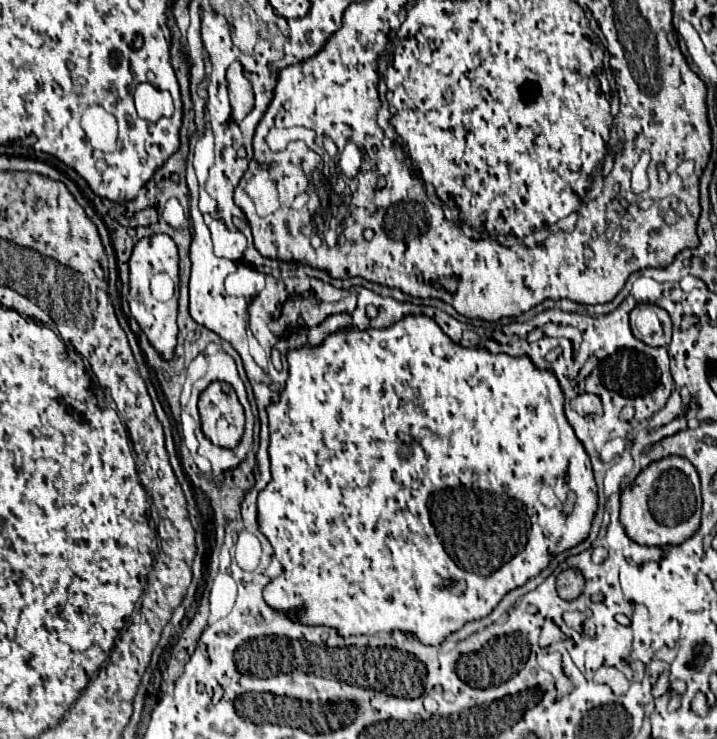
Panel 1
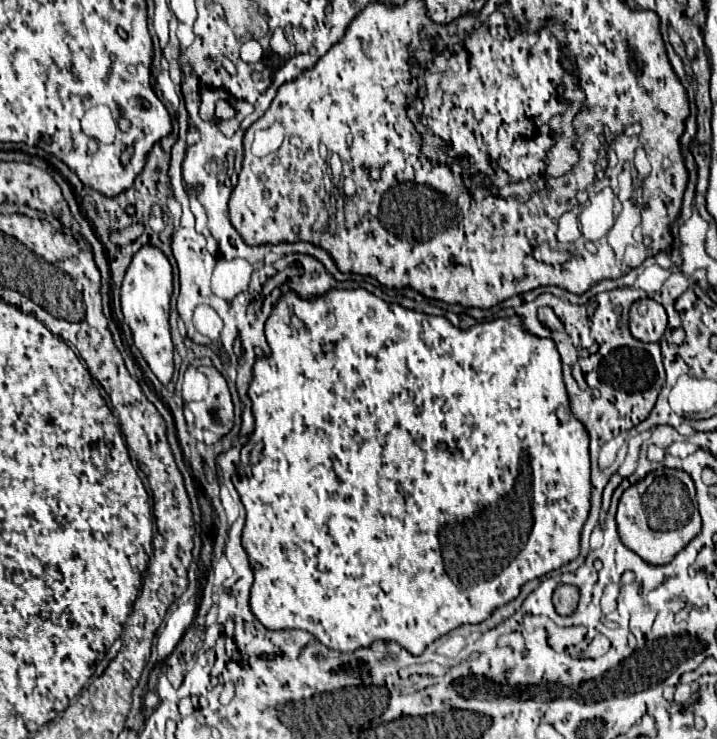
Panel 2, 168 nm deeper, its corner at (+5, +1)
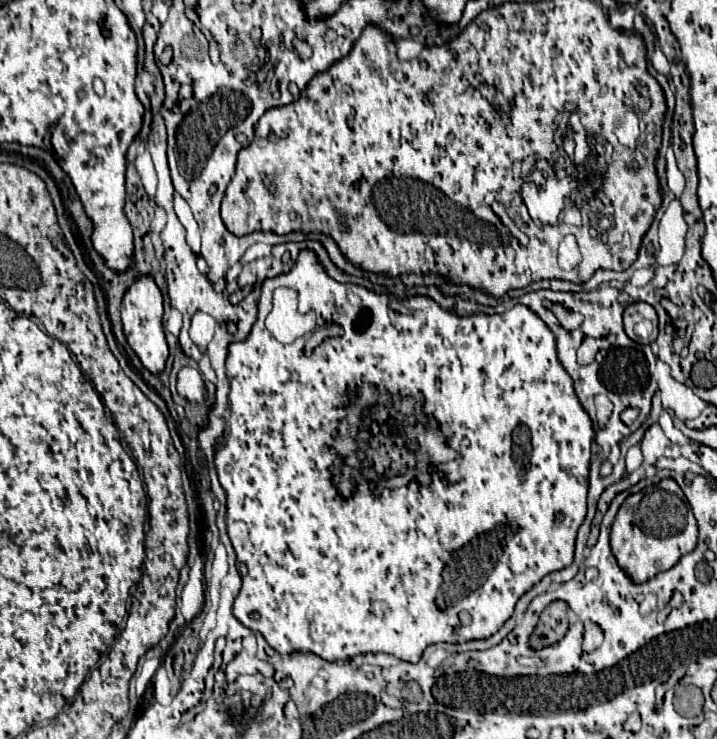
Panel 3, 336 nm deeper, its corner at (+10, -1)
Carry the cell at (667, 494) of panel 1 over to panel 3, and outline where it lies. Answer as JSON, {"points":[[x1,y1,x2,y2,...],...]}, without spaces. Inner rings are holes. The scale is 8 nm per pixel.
{"points":[[662,480,660,484,648,488,640,496,628,496,618,510,610,532,612,554,616,556,618,566,636,584,654,578,658,572,670,570,684,554,696,548,696,542,696,518,692,514,690,504,686,502,686,496,674,480]]}

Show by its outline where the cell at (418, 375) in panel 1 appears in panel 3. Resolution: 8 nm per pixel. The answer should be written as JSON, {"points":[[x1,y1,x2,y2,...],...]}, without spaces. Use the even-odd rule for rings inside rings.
{"points":[[304,248,304,250,300,250,300,254,298,254,298,260,296,260,296,262,294,262,294,266,292,266,292,270,290,270,290,272,286,272,286,274,278,274,278,276,274,276,274,278,266,278,266,280,264,280,264,282,262,282,262,294,260,294,260,300,258,300,258,318,256,318,256,322,254,322,254,326,252,326,252,330,250,330,250,334,248,334,248,336,246,336,246,340,244,340,244,342,232,342,232,344,230,344,230,346,228,346,228,358,226,358,226,376,228,376,228,380,230,380,230,394,228,394,228,404,230,404,230,418,228,418,228,432,226,432,226,436,222,436,222,438,220,438,220,440,218,440,218,442,216,442,216,444,214,444,214,464,216,464,216,472,218,472,218,480,220,480,220,486,222,486,222,488,224,488,224,492,226,492,226,526,228,526,228,536,230,536,230,542,232,542,232,546,234,546,234,550,236,550,236,560,238,560,238,562,240,562,240,564,236,564,236,568,238,568,238,572,240,572,240,576,242,576,242,588,240,588,240,594,238,594,238,598,236,598,236,600,234,600,234,616,236,616,236,618,238,618,238,620,240,620,240,622,242,622,242,624,244,624,244,626,248,626,248,628,252,628,252,630,256,630,256,632,260,632,260,634,262,634,262,636,264,636,264,638,266,638,266,642,268,642,268,644,270,644,270,646,272,646,272,648,274,648,274,650,278,650,278,652,280,652,280,654,294,654,294,652,312,652,312,654,316,654,316,656,320,656,320,658,324,658,324,660,328,660,328,662,338,662,338,660,348,660,348,658,352,658,352,656,356,656,356,654,376,654,376,652,386,652,386,654,392,654,392,656,396,656,396,658,400,658,400,660,406,660,406,662,418,662,418,660,420,660,420,658,422,658,422,652,424,652,424,650,426,650,426,646,430,646,430,644,438,644,438,642,450,642,450,644,456,644,456,642,468,642,468,640,484,640,484,638,490,638,490,636,492,636,492,634,494,634,494,632,498,632,498,630,500,630,500,626,502,626,502,624,504,624,504,622,506,622,506,620,508,620,508,618,510,618,510,616,512,616,512,612,514,612,514,606,516,606,516,602,518,602,518,600,520,600,520,596,522,596,522,594,524,594,524,592,528,592,528,590,530,590,530,588,532,588,532,586,534,586,534,584,538,584,538,582,540,582,540,580,542,580,542,578,544,578,544,576,546,576,546,574,550,574,550,572,556,572,556,570,562,570,562,568,566,568,566,566,570,566,570,564,572,564,572,558,574,558,574,540,576,540,576,532,578,532,578,528,580,528,580,524,582,524,582,522,584,522,584,519,585,519,585,516,586,516,586,492,588,492,588,468,590,468,590,446,592,446,592,440,594,440,594,428,592,428,592,420,590,420,590,416,588,416,588,412,586,412,586,410,584,410,584,408,582,408,582,404,580,404,580,400,578,400,578,396,576,396,576,392,574,392,574,382,572,382,572,378,570,378,570,374,568,374,568,372,566,372,566,370,564,370,564,366,562,366,562,364,560,364,560,360,558,360,558,356,556,356,556,338,554,338,554,334,552,334,552,330,550,330,550,328,548,328,548,326,546,326,546,324,544,324,544,322,542,322,542,320,540,320,540,318,538,318,538,314,536,314,536,312,532,312,532,310,530,310,530,308,528,308,528,306,524,306,524,304,516,304,516,306,514,306,514,308,510,308,510,310,506,310,506,312,502,312,502,314,492,314,492,316,490,316,490,314,474,314,474,318,468,318,468,316,460,316,460,314,456,314,456,312,448,312,448,310,444,310,444,308,440,308,440,306,438,306,438,304,436,304,436,302,434,302,434,300,432,300,432,298,428,298,428,296,406,296,406,298,404,298,404,300,400,300,400,298,396,298,396,296,394,296,394,298,392,298,392,296,388,296,388,294,376,294,376,292,372,292,372,290,368,290,368,288,364,288,364,286,358,286,358,284,340,284,340,282,336,282,336,280,334,280,334,278,330,278,330,276,328,276,328,274,326,274,326,270,324,270,324,266,322,266,322,264,320,264,320,262,318,262,318,256,316,256,316,252,314,252,314,250,308,250,308,248],[280,287,286,287,286,288,294,288,294,290,298,290,298,300,300,300,300,310,302,310,302,312,308,312,308,310,310,310,310,308,314,308,314,312,316,312,316,316,318,316,318,317,317,317,317,323,318,323,318,326,322,326,322,324,324,324,324,322,326,322,326,324,332,324,332,322,336,322,336,323,333,323,333,324,332,324,332,328,329,328,329,327,328,327,328,326,326,326,326,325,324,325,324,326,322,326,322,327,321,327,321,328,319,328,319,329,317,329,317,330,316,330,316,331,315,331,315,332,314,332,314,333,313,333,313,334,312,334,312,336,311,336,311,338,310,338,310,339,309,339,309,340,307,340,307,341,306,341,306,343,305,343,305,346,304,346,304,344,298,344,298,340,296,340,296,342,292,342,292,344,280,344,280,342,278,342,278,340,276,340,276,338,272,338,272,334,270,334,270,332,268,332,268,330,266,330,266,326,264,326,264,318,266,318,266,314,268,314,268,312,270,312,270,308,272,308,272,298,273,298,273,293,274,293,274,290,275,290,275,289,276,289,276,288,280,288],[474,318,484,318,484,322,476,322,476,320,474,320],[337,324,338,324,338,325,337,325],[340,326,342,326,342,328,341,328,341,327,340,327],[343,330,344,330,344,334,343,334],[341,335,342,335,342,336,341,336],[329,336,332,336,332,338,327,338,327,337,329,337],[304,353,305,353,305,354,306,354,306,355,307,355,307,356,304,356],[362,380,368,380,368,382,374,382,374,384,382,384,382,388,376,388,376,396,375,396,375,394,374,394,374,392,373,392,373,390,372,390,372,384,369,384,369,383,364,383,364,384,363,384,363,386,361,386,361,387,360,387,360,388,359,388,359,389,358,389,358,390,357,390,357,391,354,391,354,390,351,390,351,389,348,389,348,390,347,390,347,391,346,391,346,392,345,392,345,394,346,394,346,395,347,395,347,396,351,396,351,395,352,395,352,394,355,394,355,393,356,393,356,394,357,394,357,395,358,395,358,398,357,398,357,401,356,401,356,402,355,402,355,404,354,404,354,405,353,405,353,404,352,404,352,403,351,403,351,402,350,402,350,404,349,404,349,407,350,407,350,408,358,408,358,422,356,422,356,428,358,428,358,438,356,438,356,458,358,458,358,460,360,460,360,462,364,462,364,464,362,464,362,466,358,466,358,470,360,470,360,472,362,472,362,474,368,474,368,480,370,480,370,482,372,482,372,484,374,484,374,486,376,486,376,488,398,488,398,486,404,486,404,480,408,480,408,472,410,472,410,470,412,470,412,472,414,472,414,470,416,470,416,466,417,466,417,468,418,468,418,470,419,470,419,475,420,475,420,476,421,476,421,475,423,475,423,473,422,473,422,472,426,472,426,468,424,468,424,464,427,464,427,463,430,463,430,462,434,462,434,463,436,463,436,464,440,464,440,463,445,463,445,462,448,462,448,461,450,461,450,460,454,460,454,459,456,459,456,457,457,457,457,453,456,453,456,451,455,451,455,450,460,450,460,454,464,454,464,456,462,456,462,458,460,458,460,460,454,460,454,462,450,462,450,464,448,464,448,466,444,466,444,468,442,468,442,470,434,470,434,482,432,482,432,484,430,484,430,486,426,486,426,488,420,488,420,484,416,484,416,482,412,482,412,484,410,484,410,488,400,488,400,490,384,490,384,492,382,492,382,496,374,496,374,494,372,494,372,484,370,484,370,482,364,482,364,484,358,484,358,488,356,488,356,490,354,490,354,496,352,496,352,498,350,498,350,500,342,500,342,498,340,498,340,496,338,496,338,492,336,492,336,486,334,486,334,482,336,482,336,480,338,480,338,478,334,478,334,476,332,476,332,474,330,474,330,472,328,472,328,466,330,466,330,464,332,464,332,460,334,460,334,452,332,452,332,446,330,446,330,444,332,444,332,436,334,436,334,434,336,434,336,428,338,428,338,416,342,416,342,414,340,414,340,412,344,412,344,408,342,408,342,404,344,404,344,402,342,402,342,396,340,396,340,394,342,394,342,392,344,392,344,390,346,390,346,388,348,388,348,386,350,386,350,384,362,384],[402,388,404,388,404,390,406,390,406,392,408,392,408,394,414,394,414,398,412,398,412,396,408,396,408,394,402,394,402,392,400,392,400,390,402,390],[390,392,392,392,392,394,390,394],[398,392,400,392,400,394,398,394],[420,394,424,394,424,400,423,400,423,401,422,401,422,403,421,403,421,405,422,405,422,406,420,406],[416,402,418,402,418,406,416,406],[422,407,423,407,423,409,422,409],[422,411,423,411,423,412,424,412,424,413,425,413,425,414,426,414,426,415,427,415,427,416,422,416],[428,417,430,417,430,418,435,418,435,419,436,419,436,420,437,420,437,423,438,423,438,428,437,428,437,432,438,432,438,433,439,433,439,434,438,434,438,433,431,433,431,432,426,432,426,431,424,431,424,427,423,427,423,426,426,426,426,428,434,428,434,420,432,420,432,422,430,422,430,420,428,420],[421,424,422,424,422,425,421,425],[441,434,443,434,443,435,444,435,444,436,445,436,445,437,446,437,446,438,445,438,445,437,444,437,444,436,442,436,442,435,441,435],[416,439,417,439,417,440,416,440],[446,439,447,439,447,441,446,441],[418,442,419,442,419,444,420,444,420,449,419,449,419,450,418,450],[448,444,449,444,449,445,450,445,450,446,451,446,451,447,452,447,452,448,453,448,453,449,452,449,452,448,451,448,451,447,450,447,450,446,449,446,449,445,448,445],[416,450,418,450,418,451,417,451,417,452,416,452],[416,460,417,460,417,462,416,462],[442,474,446,474,446,476,448,476,448,478,450,478,450,482,454,482,454,484,448,484,448,482,446,482,446,480,444,480,444,478,442,478],[466,558,468,558,468,562,466,562],[466,568,468,568,468,572,466,572],[450,570,452,570,452,572,450,572],[460,576,462,576,462,578,460,578],[252,610,256,610,256,612,260,612,260,620,250,620,250,618,248,618,248,614,250,614,250,612,252,612],[462,612,466,612,466,614,468,614,468,616,470,616,470,624,462,624,462,620,460,620,460,614,462,614]]}

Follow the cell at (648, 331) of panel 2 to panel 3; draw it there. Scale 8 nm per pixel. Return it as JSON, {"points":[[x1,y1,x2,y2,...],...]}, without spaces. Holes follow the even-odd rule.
{"points":[[648,303,628,305,623,313,623,324,627,336,638,344,651,344,657,338,658,316]]}

